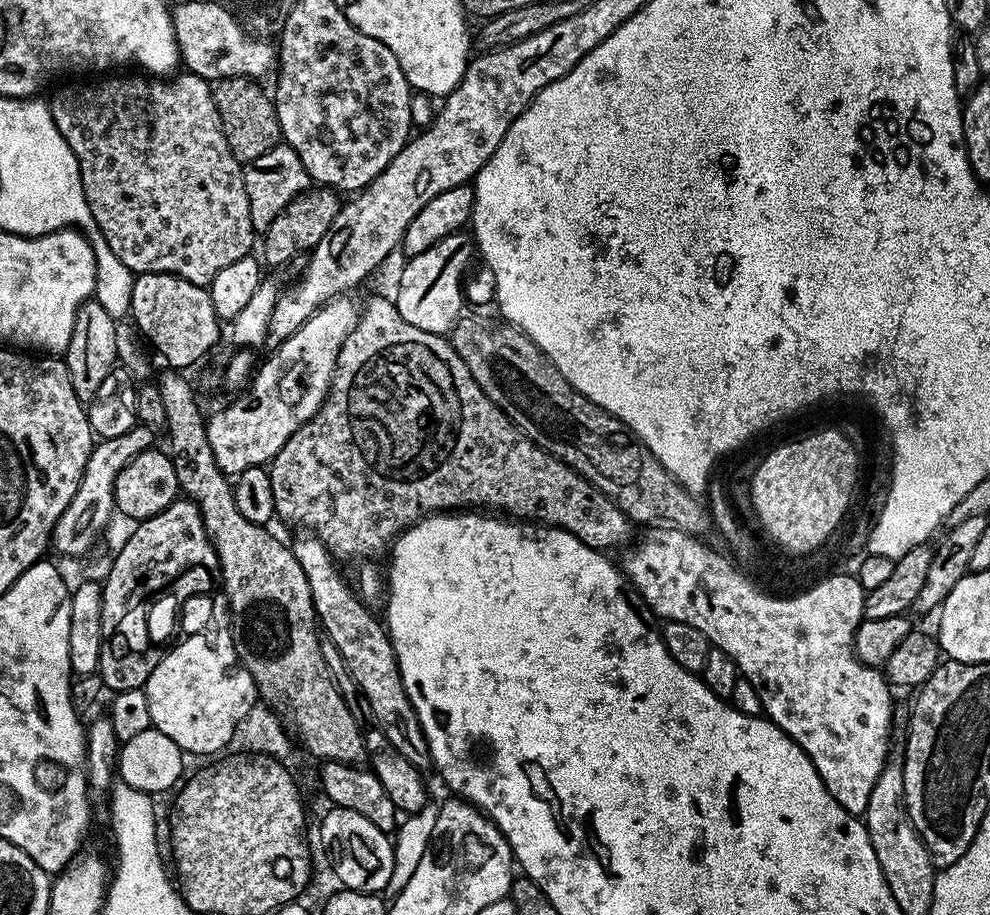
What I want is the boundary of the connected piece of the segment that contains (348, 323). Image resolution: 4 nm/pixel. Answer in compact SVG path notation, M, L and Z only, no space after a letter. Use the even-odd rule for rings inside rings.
M345 294L323 304L271 353L264 365L255 369L251 383L233 399L233 404L207 417L210 450L214 450L216 464L225 476L235 478L242 470L267 465L286 446L290 434L324 405L340 347L356 325L358 304L352 298Z

